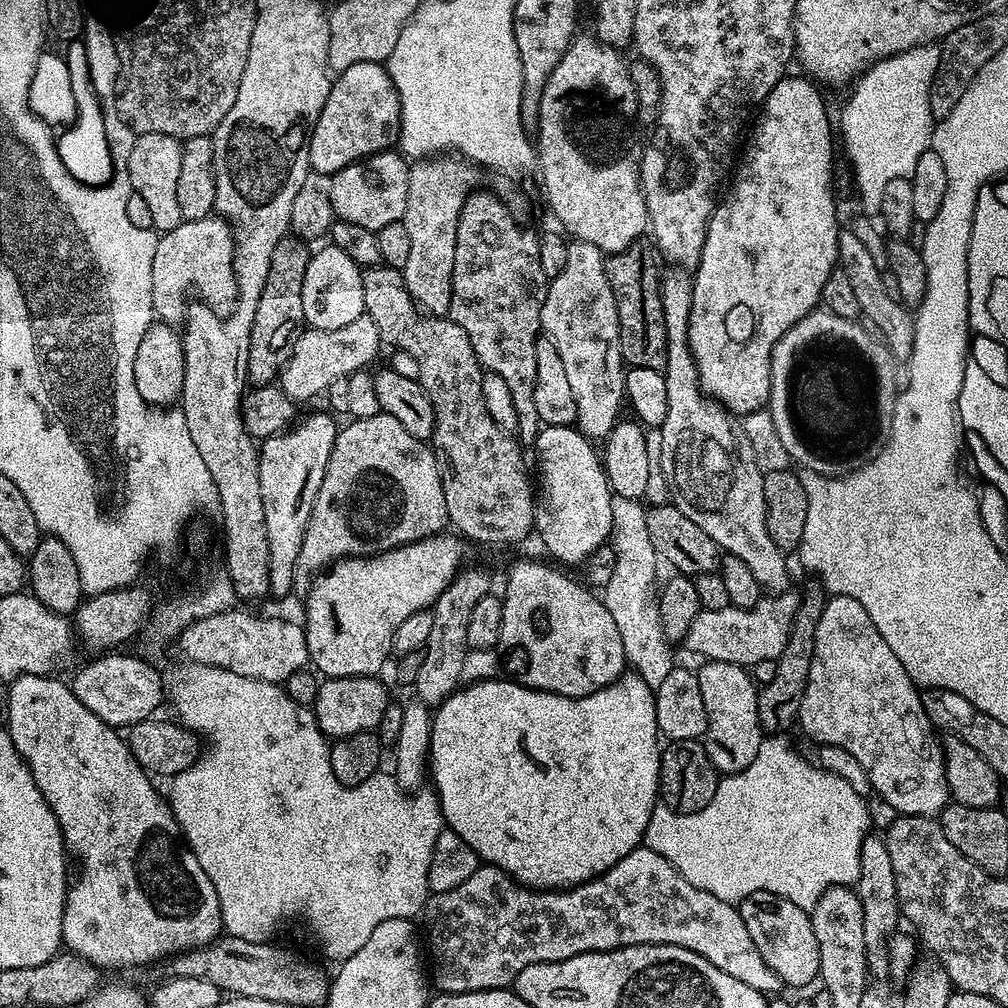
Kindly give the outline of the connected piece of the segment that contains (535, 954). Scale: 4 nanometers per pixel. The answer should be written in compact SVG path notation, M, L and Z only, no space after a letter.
M641 846L630 854L626 854L626 858L619 860L610 871L604 872L595 880L589 880L586 884L579 884L578 887L567 890L533 890L525 888L524 885L517 884L512 877L506 875L500 868L482 866L474 874L470 874L470 878L466 878L466 882L462 882L462 886L454 886L454 890L429 895L424 904L423 920L424 928L422 924L422 932L426 937L426 952L427 955L428 952L432 955L430 980L435 987L436 984L440 987L437 989L441 993L481 992L491 988L508 988L515 985L518 974L522 974L522 970L526 970L526 966L531 964L562 962L566 958L574 958L578 954L609 952L615 948L625 948L635 944L669 944L670 946L685 948L702 958L706 958L706 962L710 962L710 966L718 966L718 970L722 970L722 974L730 974L730 978L738 978L738 982L750 986L750 990L771 994L771 992L781 991L782 988L780 976L774 974L774 970L770 970L770 966L766 966L766 962L762 962L762 954L758 954L758 946L754 946L754 942L750 938L750 930L746 930L746 922L742 922L739 907L736 904L727 904L722 898L714 898L714 894L706 894L706 890L698 890L693 884L686 882L686 878L682 878L682 874L678 874L676 868L670 866L670 862L666 862L666 858L662 858L660 854L650 850L647 846Z

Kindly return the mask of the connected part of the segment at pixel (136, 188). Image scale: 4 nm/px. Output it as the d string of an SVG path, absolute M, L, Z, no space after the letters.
M166 134L137 135L130 150L130 184L133 193L146 202L150 210L152 228L163 234L182 223L182 210L178 210L178 174L182 171L183 143Z

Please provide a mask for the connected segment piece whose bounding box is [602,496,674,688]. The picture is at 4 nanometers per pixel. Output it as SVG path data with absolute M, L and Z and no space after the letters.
M621 496L613 497L610 534L613 566L610 582L602 589L602 599L621 637L627 665L645 685L655 688L674 667L674 660L668 650L664 631L661 630L659 605L654 601L654 588L652 592L658 561L656 551L650 543L649 531L646 529L645 511L645 507L639 501L624 499Z

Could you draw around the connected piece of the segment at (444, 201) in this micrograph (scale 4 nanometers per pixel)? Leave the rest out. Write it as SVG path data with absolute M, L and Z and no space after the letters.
M436 158L431 162L416 162L408 169L408 193L406 194L406 210L404 225L410 234L410 258L402 270L404 285L412 296L421 313L432 318L444 318L450 310L452 297L452 275L454 274L454 246L458 234L458 218L462 214L462 206L468 197L477 191L481 169L463 158Z

